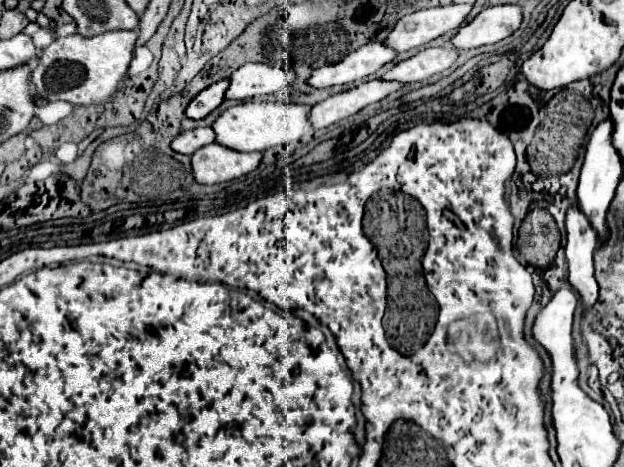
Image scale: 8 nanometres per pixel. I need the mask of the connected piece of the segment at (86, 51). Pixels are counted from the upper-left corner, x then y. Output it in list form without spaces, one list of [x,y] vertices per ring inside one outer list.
[[[115,30],[91,38],[79,34],[55,38],[47,48],[41,50],[37,66],[31,70],[31,84],[35,86],[37,96],[47,98],[49,102],[65,100],[73,106],[107,102],[117,92],[119,82],[125,78],[133,58],[135,40],[137,32],[133,30]]]

